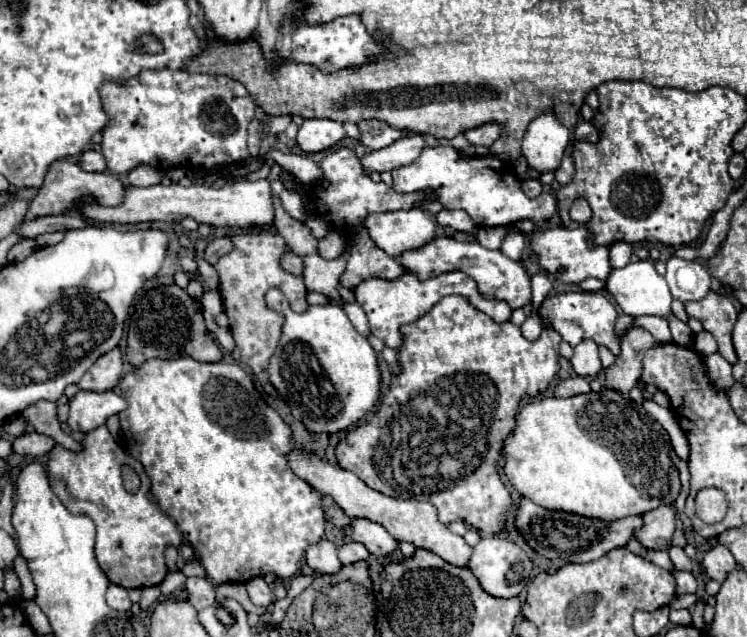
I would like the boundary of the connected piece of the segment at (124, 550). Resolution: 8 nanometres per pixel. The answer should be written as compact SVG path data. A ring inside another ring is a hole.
M106 425L86 433L82 453L74 453L62 445L56 445L48 457L48 479L52 491L72 515L88 515L94 521L96 559L112 583L126 589L142 589L162 583L168 573L164 549L168 545L180 547L182 535L176 523L152 501L150 481L140 461L122 451ZM124 465L130 465L142 481L140 491L134 495L126 493L122 487L120 471Z

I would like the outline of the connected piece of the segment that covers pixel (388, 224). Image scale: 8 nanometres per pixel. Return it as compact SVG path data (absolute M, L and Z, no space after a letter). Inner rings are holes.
M412 209L412 211L390 211L369 215L365 221L365 227L371 237L376 241L380 249L384 249L388 255L398 259L404 251L420 249L426 243L430 243L436 237L436 221L428 211Z

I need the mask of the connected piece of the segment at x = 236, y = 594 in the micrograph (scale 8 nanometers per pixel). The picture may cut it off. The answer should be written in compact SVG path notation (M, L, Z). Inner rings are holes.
M228 583L228 585L220 585L216 589L218 593L218 599L224 599L224 597L232 597L236 599L246 613L256 613L256 615L266 615L266 609L264 607L254 607L252 601L248 599L248 593L244 591L244 585L242 583Z

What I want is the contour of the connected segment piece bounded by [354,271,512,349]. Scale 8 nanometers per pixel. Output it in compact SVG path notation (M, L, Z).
M452 271L452 273L444 273L444 275L438 275L438 277L432 277L432 279L426 279L426 281L420 281L416 275L412 273L406 273L402 275L400 279L394 279L394 281L384 281L384 279L366 279L364 283L360 283L356 287L356 301L360 303L360 307L366 311L368 315L368 321L370 321L370 331L372 335L376 335L378 339L382 339L388 347L392 349L400 349L402 347L402 333L400 333L400 327L410 323L410 321L416 321L418 317L426 315L432 305L436 305L442 297L446 295L464 295L466 299L470 299L470 303L480 309L482 313L486 313L490 319L502 323L502 321L508 321L510 319L510 305L506 301L500 301L500 299L486 299L484 295L478 293L478 287L476 287L476 281L470 279L466 273L462 271Z

